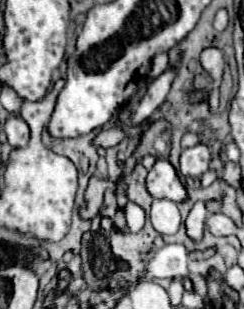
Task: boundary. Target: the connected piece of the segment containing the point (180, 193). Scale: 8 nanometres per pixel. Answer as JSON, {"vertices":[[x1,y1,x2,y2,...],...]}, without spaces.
{"vertices":[[158,158,154,168,148,172,146,190,152,198,166,198,166,200,172,200,172,202,182,202,186,198,186,188,180,184,180,178,178,178,176,170,172,168,172,164,166,158]]}

